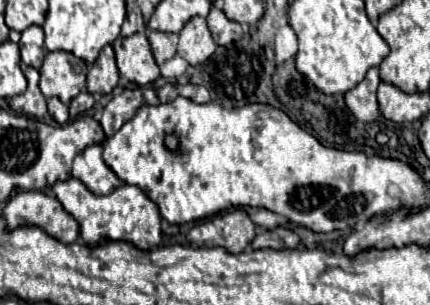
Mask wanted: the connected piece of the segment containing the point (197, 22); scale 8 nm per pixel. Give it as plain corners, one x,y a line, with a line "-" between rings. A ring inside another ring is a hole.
202,17
190,19
178,37
180,37
178,55
184,57
190,65
204,63
218,47
210,35
206,19
202,19

